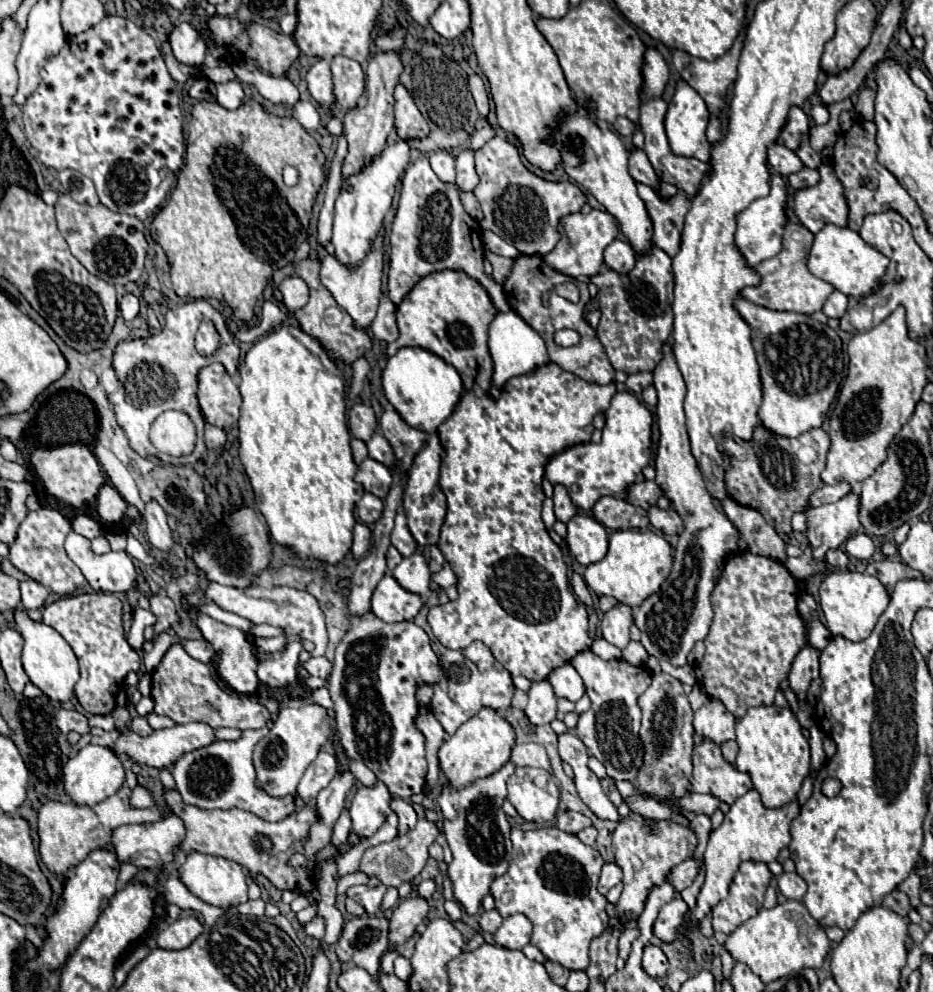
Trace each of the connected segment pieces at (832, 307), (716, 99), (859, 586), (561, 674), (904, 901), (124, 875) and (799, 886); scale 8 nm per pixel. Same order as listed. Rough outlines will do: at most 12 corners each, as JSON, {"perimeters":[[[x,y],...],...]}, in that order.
{"perimeters":[[[840,291],[828,297],[822,311],[826,317],[840,317],[846,313],[848,297]],[[744,33],[724,57],[702,61],[674,51],[676,71],[708,105],[708,141],[720,137],[718,115],[736,79]],[[838,571],[820,585],[832,635],[864,641],[888,607],[868,573]],[[568,663],[554,669],[548,681],[558,697],[578,701],[582,677]],[[898,891],[886,895],[882,905],[908,917],[912,909],[908,895]],[[132,863],[120,867],[120,887],[126,885],[138,873],[138,867]],[[782,873],[778,889],[786,899],[800,901],[806,881],[798,873]]]}

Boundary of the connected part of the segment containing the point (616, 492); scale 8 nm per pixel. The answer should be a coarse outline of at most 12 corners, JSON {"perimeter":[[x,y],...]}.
{"perimeter":[[616,393],[600,443],[554,455],[546,479],[590,511],[626,499],[652,457],[652,413]]}

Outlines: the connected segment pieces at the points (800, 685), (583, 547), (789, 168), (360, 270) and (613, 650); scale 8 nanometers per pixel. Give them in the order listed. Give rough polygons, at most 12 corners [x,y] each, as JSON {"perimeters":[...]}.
{"perimeters":[[[806,645],[796,655],[788,681],[804,699],[818,677],[820,651]],[[592,515],[568,521],[568,547],[580,565],[604,559],[608,533]],[[772,145],[768,163],[782,177],[804,167],[800,157],[788,147]],[[384,237],[352,269],[326,255],[322,285],[368,329],[384,275]],[[604,637],[592,643],[592,651],[602,659],[622,657],[616,645]]]}

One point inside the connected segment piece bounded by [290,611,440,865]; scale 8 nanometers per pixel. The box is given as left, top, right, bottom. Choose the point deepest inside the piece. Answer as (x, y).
(379, 666)

